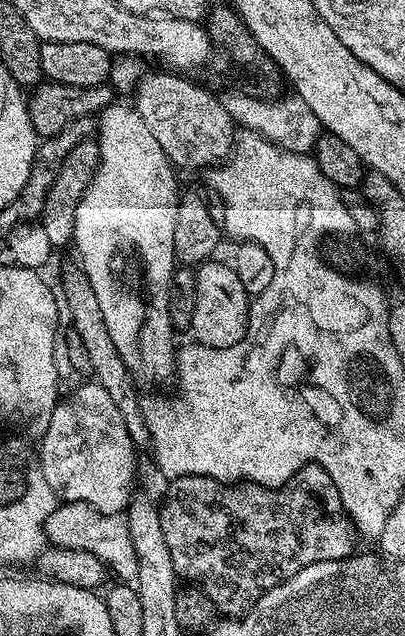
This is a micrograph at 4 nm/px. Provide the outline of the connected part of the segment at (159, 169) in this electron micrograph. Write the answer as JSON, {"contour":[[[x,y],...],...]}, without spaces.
{"contour":[[[121,101],[111,103],[97,116],[96,138],[100,151],[100,161],[84,197],[80,197],[80,201],[76,205],[72,247],[73,250],[78,250],[79,260],[77,259],[77,262],[92,285],[92,293],[96,293],[100,310],[104,313],[104,326],[107,327],[113,343],[116,344],[116,353],[120,353],[126,368],[141,382],[142,379],[146,383],[162,383],[165,379],[173,380],[176,375],[176,342],[174,343],[176,328],[172,325],[172,317],[168,309],[168,297],[170,296],[170,282],[176,270],[174,234],[176,233],[176,209],[180,198],[180,186],[178,187],[178,179],[174,176],[176,168],[164,153],[164,149],[160,149],[160,141],[156,141],[156,136],[149,131],[148,125],[144,125],[144,117],[140,117],[140,113],[134,110],[133,106],[126,104],[125,107]]]}

